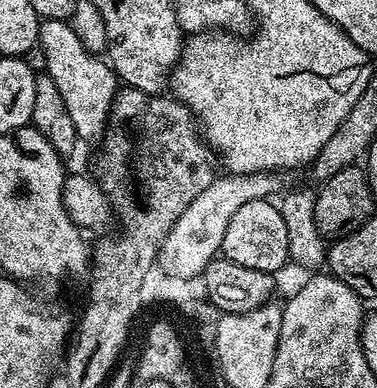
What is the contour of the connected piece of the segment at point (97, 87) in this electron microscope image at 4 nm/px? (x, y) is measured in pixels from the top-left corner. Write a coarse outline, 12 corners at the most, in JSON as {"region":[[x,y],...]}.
{"region":[[68,20],[39,46],[81,141],[99,141],[118,91],[112,65]]}

